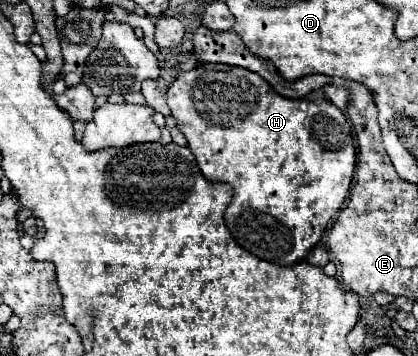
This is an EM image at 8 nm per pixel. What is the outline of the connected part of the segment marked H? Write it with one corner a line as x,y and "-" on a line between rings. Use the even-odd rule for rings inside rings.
203,63
191,71
179,73
169,83
167,105
171,107
171,115
175,117
179,131
187,137
189,149
195,155
203,175
209,181
225,181
233,187
233,199
225,211
225,223
227,223
233,239
237,239
237,243
243,249
247,249
249,253
253,253
261,259
267,259
275,265
293,265
297,261
303,261
305,255
321,241
323,231
327,229
333,215
341,209
341,205
349,193
349,185
351,185
353,169
355,169
355,145
353,145
353,131
351,131
347,117
329,99
319,99
319,97
315,97
315,99
311,99
311,97
289,99
289,97
283,97
277,91
273,91
273,87
269,87
269,83
265,83
265,79
253,71
245,71
243,67
215,65
215,63

